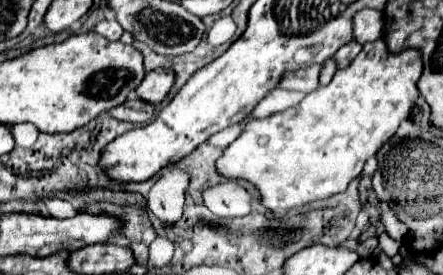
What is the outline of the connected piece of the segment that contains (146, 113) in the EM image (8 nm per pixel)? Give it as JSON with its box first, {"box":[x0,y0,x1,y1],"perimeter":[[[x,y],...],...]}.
{"box":[109,100,153,124],"perimeter":[[[127,100],[127,104],[119,104],[119,108],[113,108],[109,114],[123,122],[145,124],[153,118],[153,106],[143,104],[143,100]]]}

